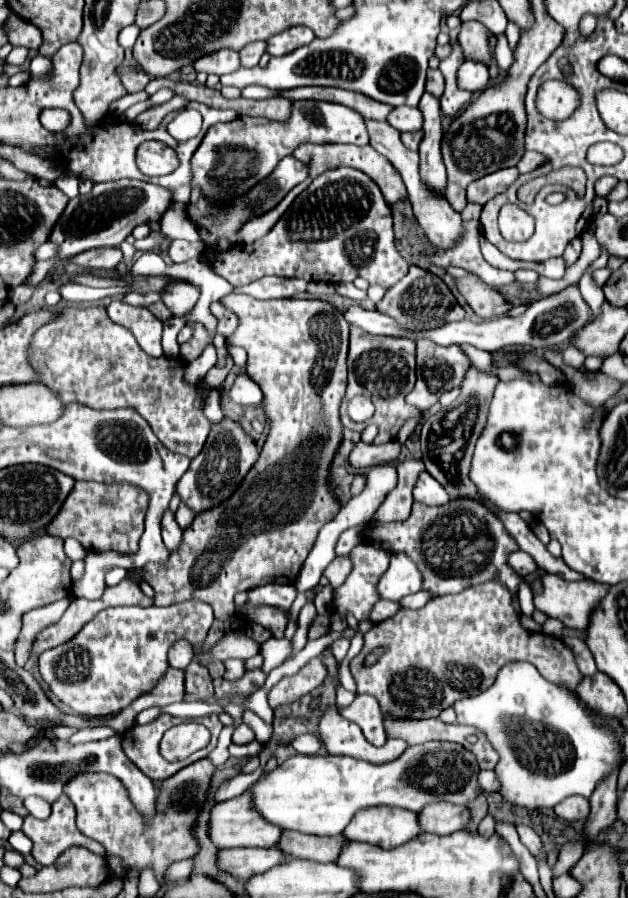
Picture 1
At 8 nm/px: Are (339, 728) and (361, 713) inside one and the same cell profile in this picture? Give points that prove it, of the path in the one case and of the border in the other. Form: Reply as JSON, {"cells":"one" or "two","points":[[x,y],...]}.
{"cells":"two","points":[[339,710],[339,714],[344,719],[356,723],[362,728],[364,737],[372,745],[381,747],[386,743],[387,738]]}

